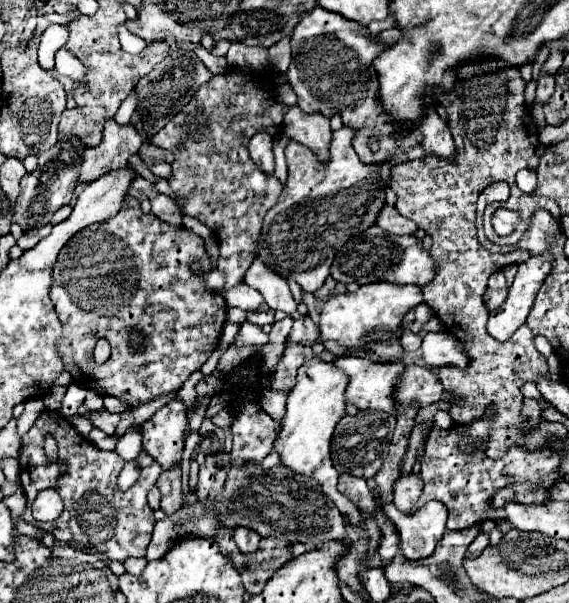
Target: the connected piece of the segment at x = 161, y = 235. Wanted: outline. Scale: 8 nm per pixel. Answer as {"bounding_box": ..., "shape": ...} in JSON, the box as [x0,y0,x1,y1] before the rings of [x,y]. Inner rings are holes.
{"bounding_box":[50,196,228,408],"shape":[[[128,196],[126,202],[122,204],[122,210],[120,210],[114,218],[108,218],[106,222],[98,222],[98,224],[86,226],[84,230],[80,230],[78,234],[74,234],[74,236],[70,238],[70,242],[60,250],[58,260],[56,260],[56,264],[54,264],[52,288],[50,288],[50,298],[52,298],[52,302],[54,302],[54,310],[56,310],[58,318],[60,318],[60,322],[62,322],[62,328],[64,328],[64,330],[62,330],[62,336],[60,336],[58,342],[56,342],[56,350],[58,350],[58,354],[62,356],[64,370],[68,370],[68,372],[72,374],[72,378],[74,378],[74,382],[76,382],[78,386],[88,388],[88,390],[94,390],[94,392],[98,392],[98,394],[102,394],[102,396],[108,394],[108,396],[122,398],[122,400],[130,402],[130,404],[136,408],[136,406],[146,404],[146,402],[150,402],[150,400],[154,400],[154,398],[158,398],[158,396],[162,396],[162,394],[170,394],[170,392],[180,390],[180,386],[190,378],[190,374],[196,372],[196,370],[200,370],[202,364],[210,358],[210,354],[212,354],[212,352],[216,350],[216,346],[218,346],[222,328],[224,328],[224,324],[226,324],[226,310],[228,310],[228,308],[226,308],[226,300],[224,300],[218,292],[208,290],[204,278],[192,274],[192,270],[190,270],[190,264],[192,264],[194,260],[200,260],[200,262],[202,262],[202,270],[204,270],[204,272],[212,272],[212,270],[214,270],[214,266],[212,266],[212,262],[210,262],[210,258],[208,258],[208,252],[206,252],[206,248],[204,248],[204,240],[202,240],[198,234],[194,234],[194,236],[192,236],[192,234],[194,234],[194,232],[188,230],[188,228],[184,228],[184,226],[172,226],[172,224],[166,224],[166,222],[158,220],[154,214],[144,214],[144,212],[140,210],[138,200]],[[132,332],[134,332],[134,334],[140,334],[140,336],[146,340],[146,342],[144,342],[144,348],[136,348],[136,350],[134,350],[134,346],[128,344],[128,338],[130,338]],[[98,338],[106,338],[106,340],[110,342],[110,346],[112,346],[112,356],[110,356],[110,360],[108,360],[106,364],[96,364],[94,358],[92,358],[92,352],[94,352],[94,346],[96,346]]]}

